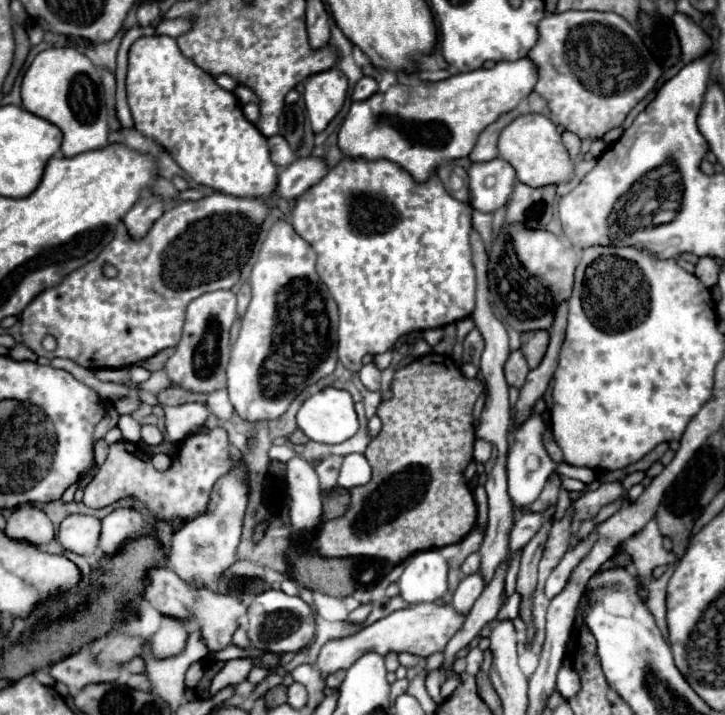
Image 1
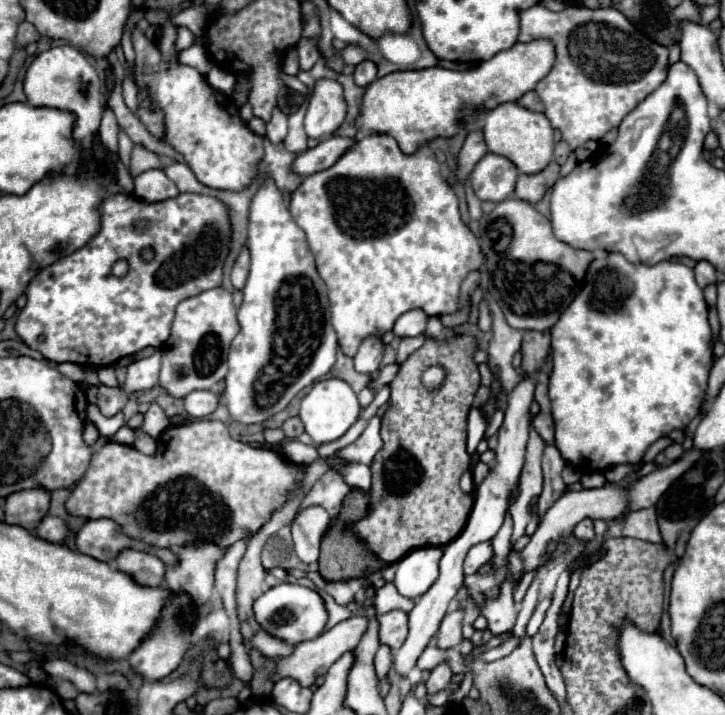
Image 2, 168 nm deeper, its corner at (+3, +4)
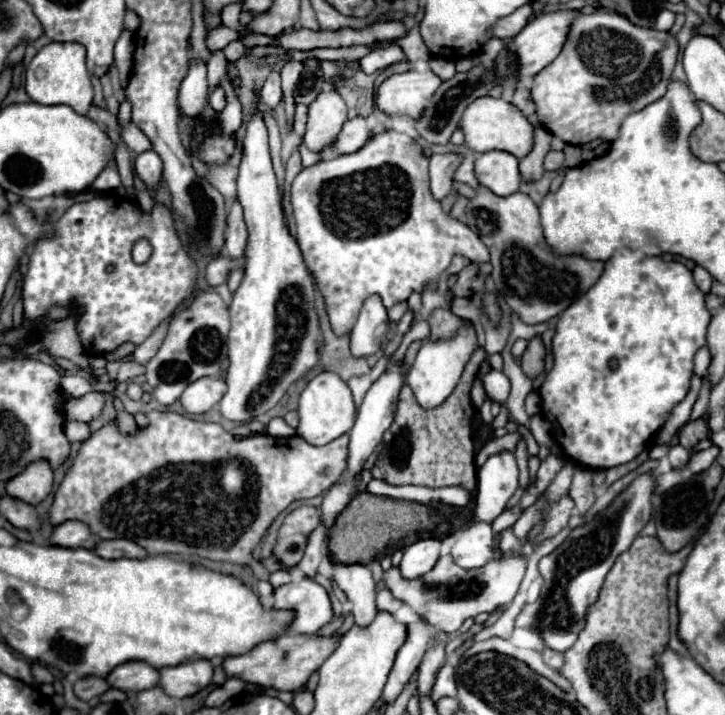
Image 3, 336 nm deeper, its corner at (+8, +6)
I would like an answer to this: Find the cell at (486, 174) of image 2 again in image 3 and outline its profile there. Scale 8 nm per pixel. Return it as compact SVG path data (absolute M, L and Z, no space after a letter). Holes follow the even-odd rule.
M487 151L477 155L475 173L481 185L493 189L493 193L503 197L519 191L521 173L517 163L519 159L507 151Z

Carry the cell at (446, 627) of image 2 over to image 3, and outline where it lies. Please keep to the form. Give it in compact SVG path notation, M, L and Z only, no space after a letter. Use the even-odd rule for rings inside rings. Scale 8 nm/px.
M437 633L437 647L427 651L423 663L419 665L419 679L417 679L417 695L427 697L435 685L439 669L445 665L445 633Z

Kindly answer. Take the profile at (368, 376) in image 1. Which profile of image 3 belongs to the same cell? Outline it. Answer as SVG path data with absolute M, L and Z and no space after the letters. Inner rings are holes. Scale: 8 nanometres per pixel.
M371 295L359 313L351 333L351 351L355 357L367 357L381 349L381 341L389 331L387 309L379 295Z

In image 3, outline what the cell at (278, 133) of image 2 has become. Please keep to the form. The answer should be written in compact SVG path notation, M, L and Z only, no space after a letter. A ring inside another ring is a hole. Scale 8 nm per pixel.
M273 69L261 89L261 103L265 107L277 107L279 101L281 101L281 75L279 71Z

